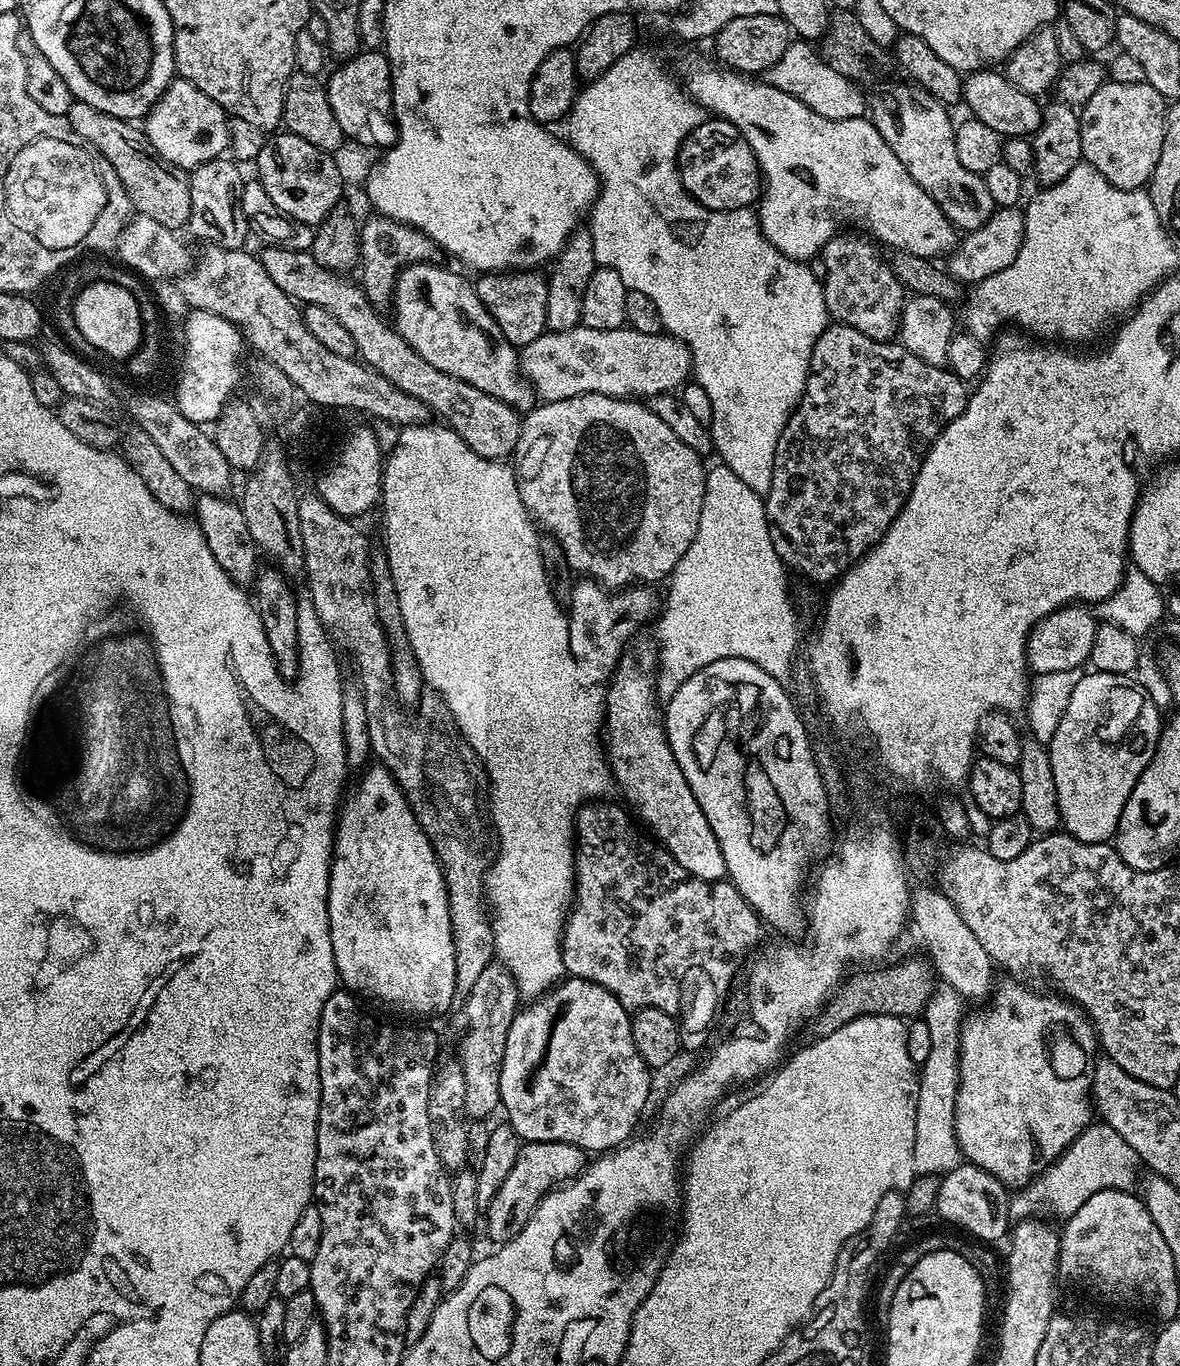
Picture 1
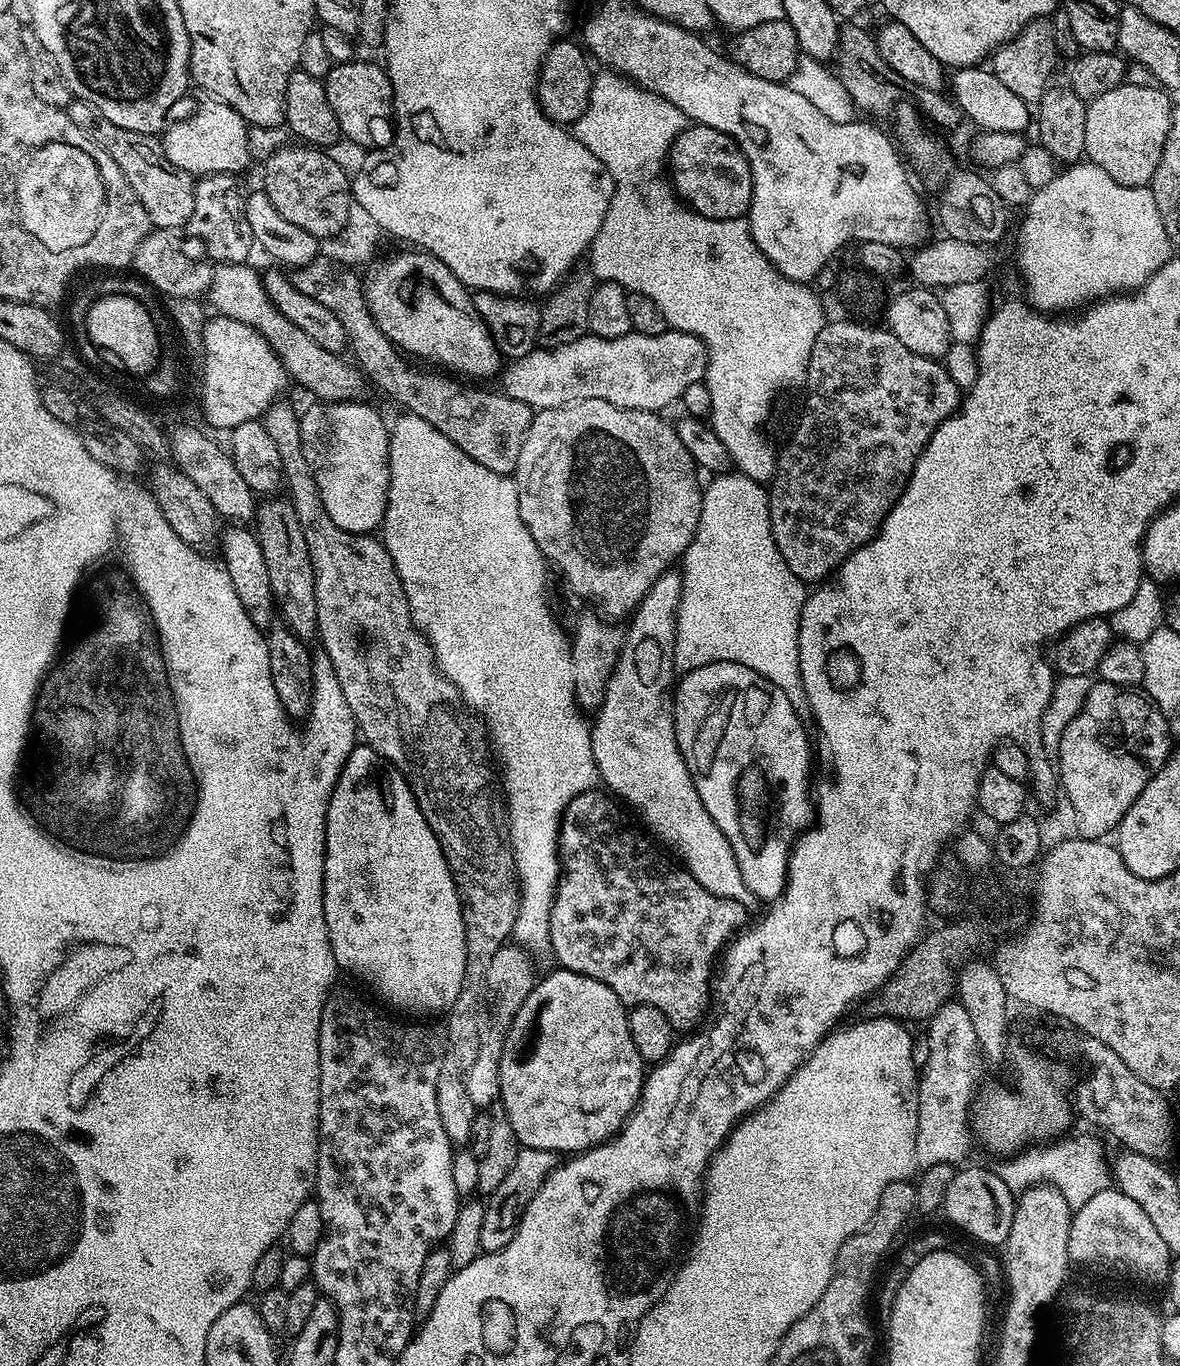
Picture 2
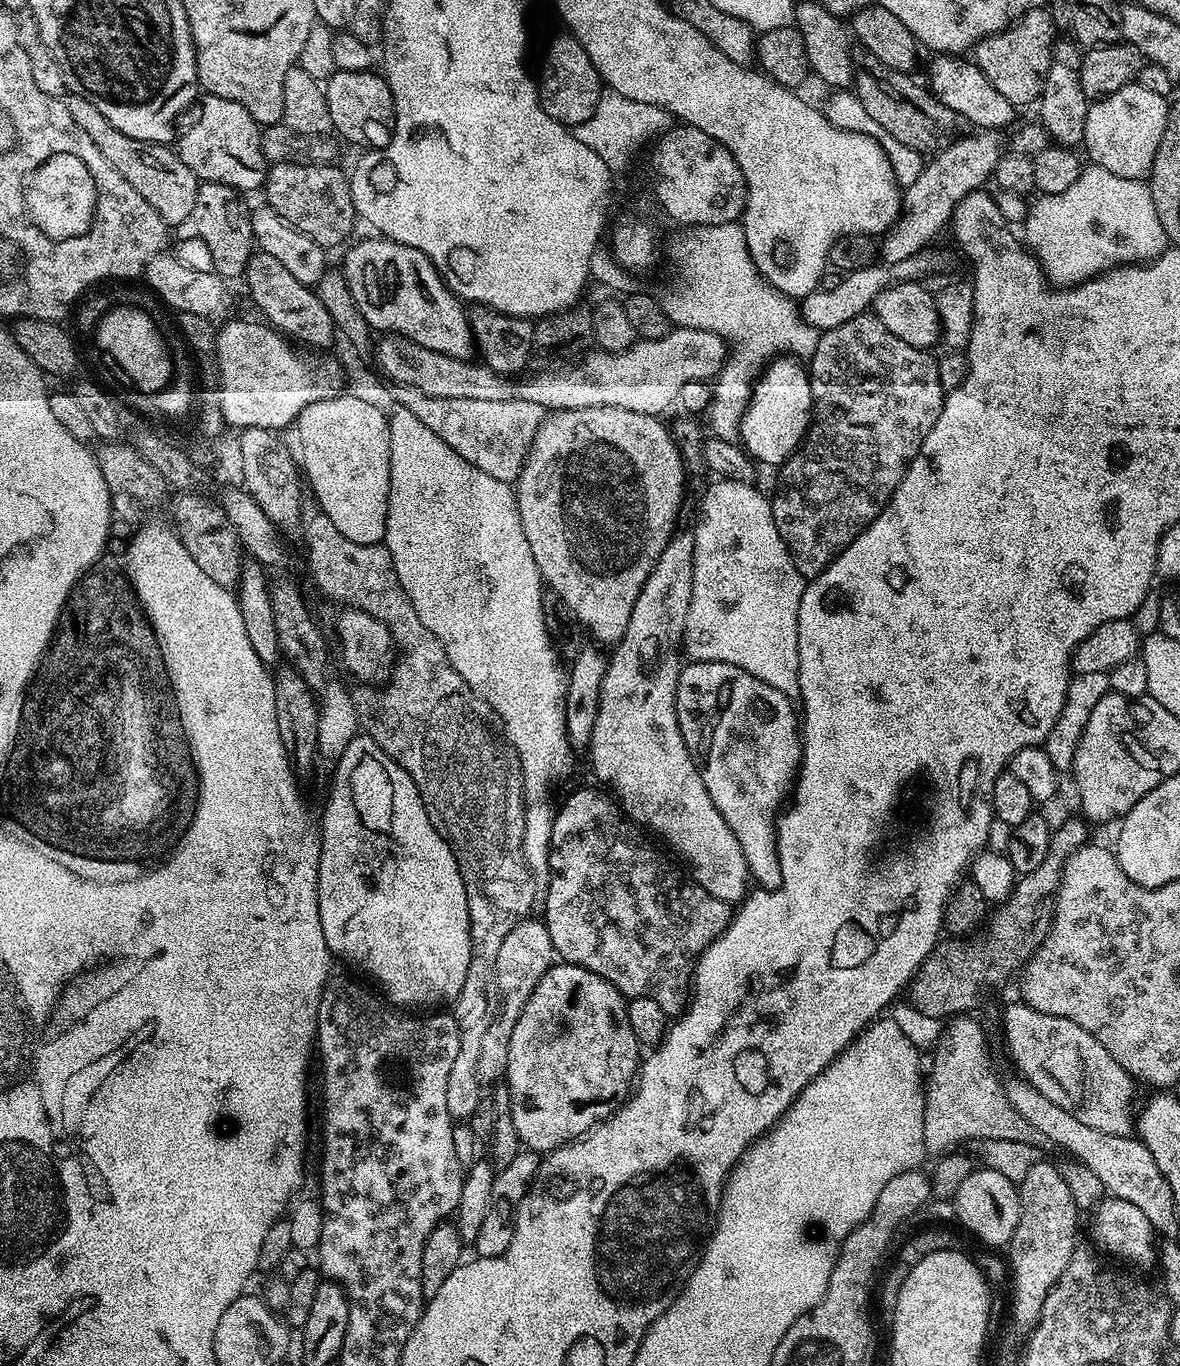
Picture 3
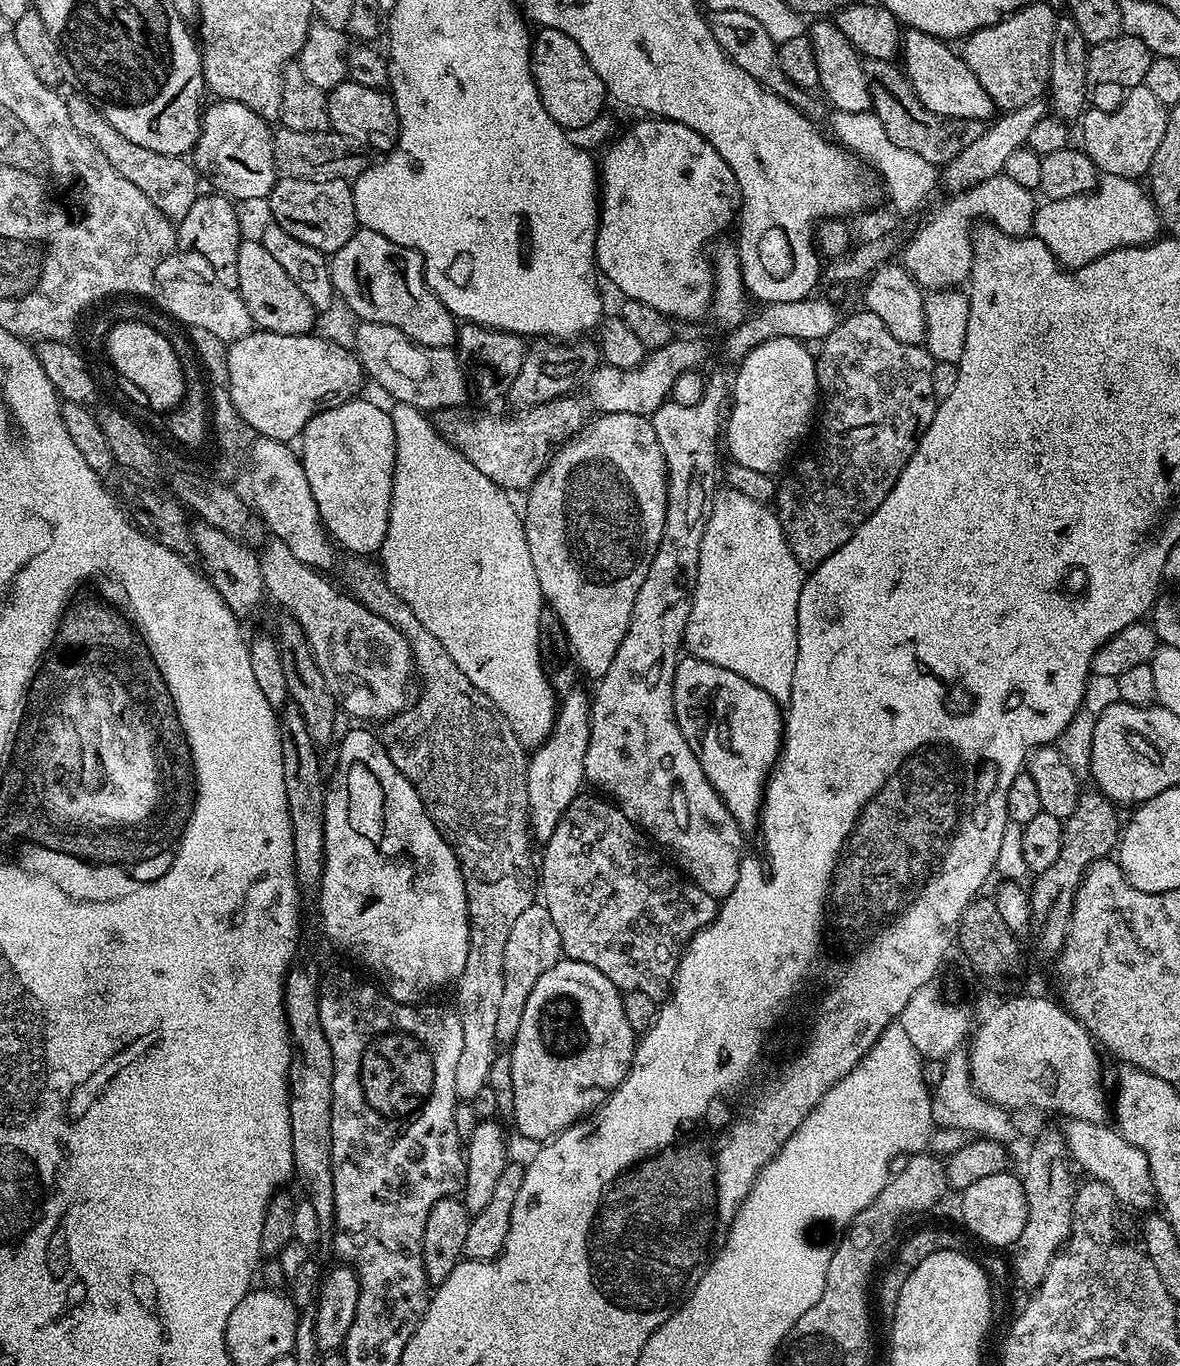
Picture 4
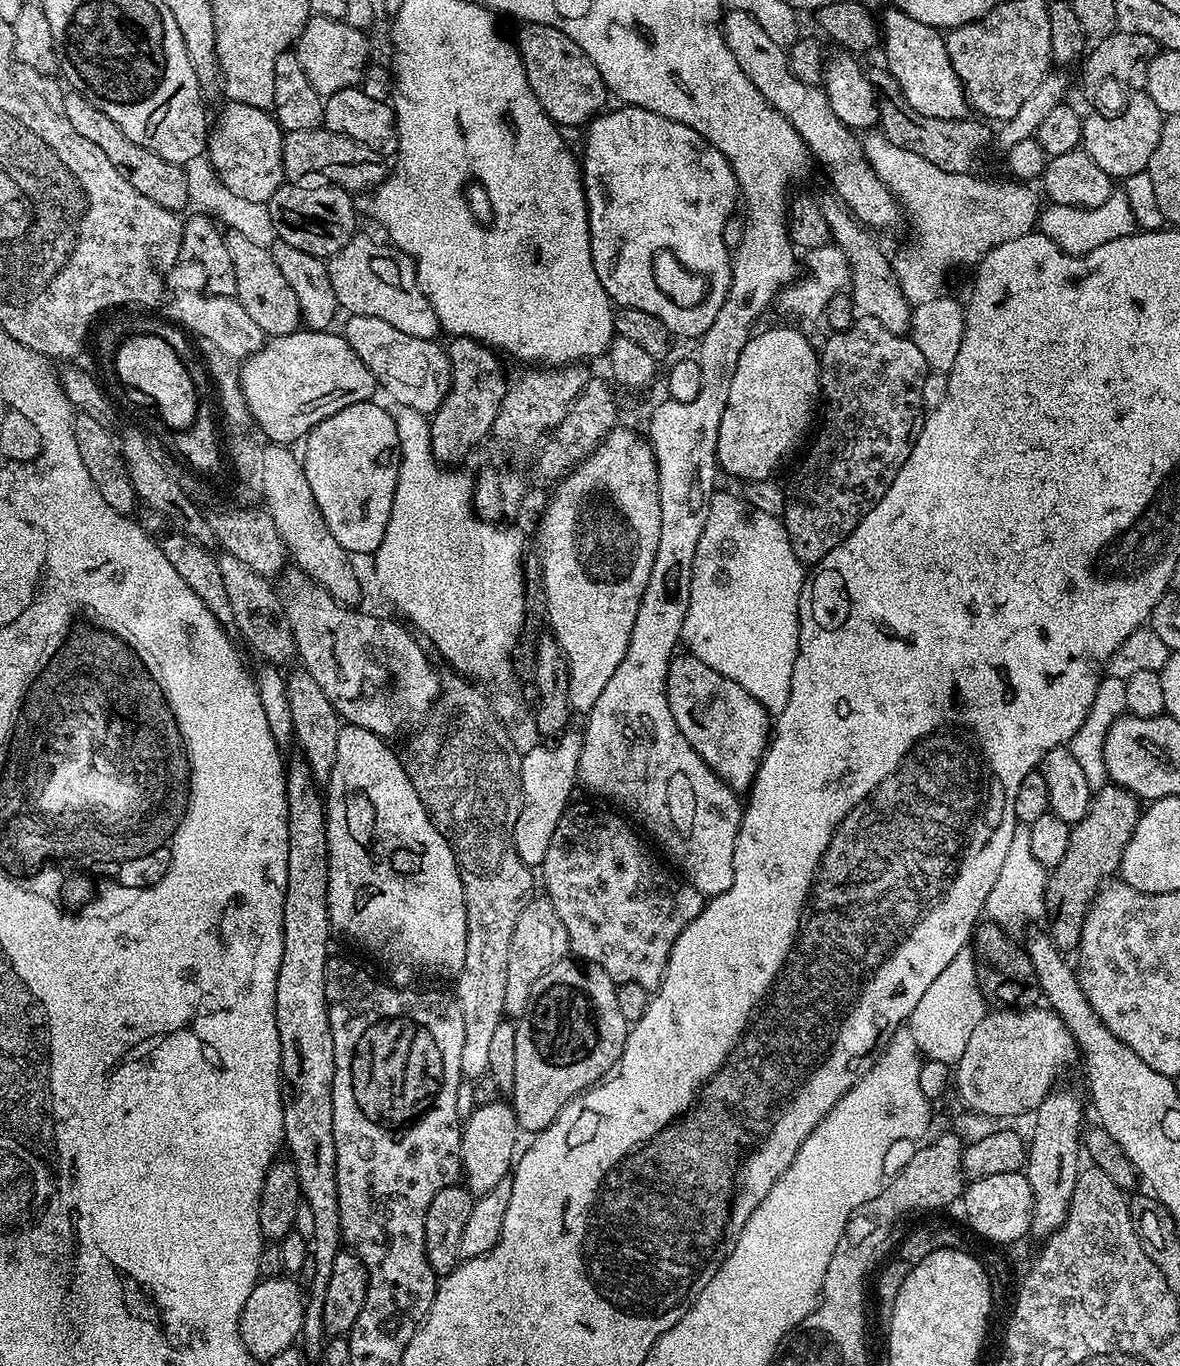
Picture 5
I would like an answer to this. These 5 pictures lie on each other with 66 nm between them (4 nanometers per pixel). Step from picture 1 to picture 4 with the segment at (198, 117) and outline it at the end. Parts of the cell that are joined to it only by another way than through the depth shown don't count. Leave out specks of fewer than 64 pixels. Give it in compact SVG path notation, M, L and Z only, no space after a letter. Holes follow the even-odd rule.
M217 99L216 104L209 103L203 109L202 119L200 122L200 136L196 139L194 149L194 167L201 177L204 176L213 184L217 193L223 194L233 202L240 200L260 200L267 201L272 187L275 186L278 173L276 163L274 162L274 142L272 141L273 129L269 121L263 120L250 106L242 106L242 102L233 100Z

